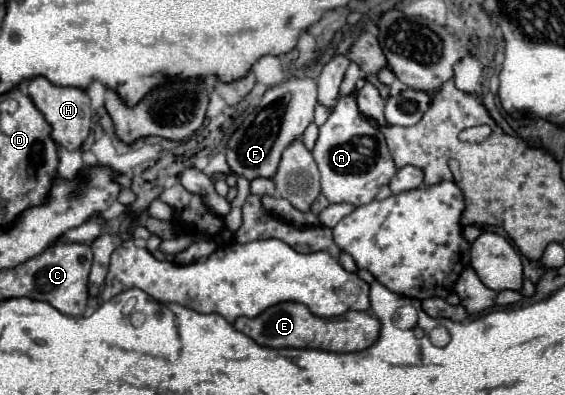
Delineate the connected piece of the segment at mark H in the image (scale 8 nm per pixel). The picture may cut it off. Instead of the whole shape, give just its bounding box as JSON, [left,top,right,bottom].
[29,77,91,151]

